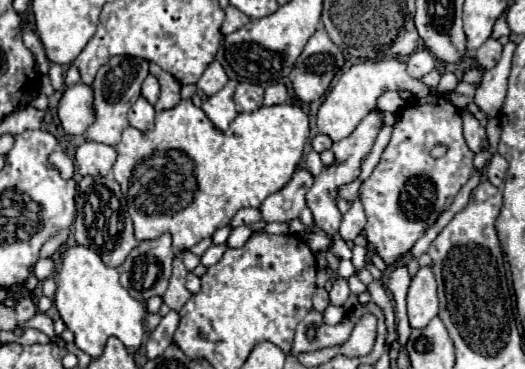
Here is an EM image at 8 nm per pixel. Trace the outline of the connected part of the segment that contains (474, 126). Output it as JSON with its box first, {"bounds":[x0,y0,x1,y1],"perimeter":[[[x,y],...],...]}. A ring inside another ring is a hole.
{"bounds":[462,110,488,152],"perimeter":[[[462,110],[462,120],[464,120],[464,138],[466,144],[472,148],[472,152],[480,152],[482,148],[488,148],[484,126],[468,110]]]}

